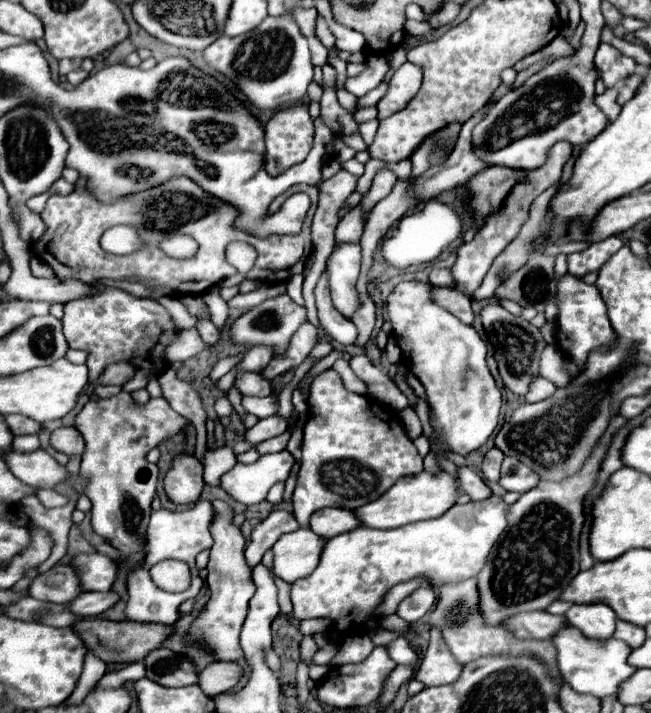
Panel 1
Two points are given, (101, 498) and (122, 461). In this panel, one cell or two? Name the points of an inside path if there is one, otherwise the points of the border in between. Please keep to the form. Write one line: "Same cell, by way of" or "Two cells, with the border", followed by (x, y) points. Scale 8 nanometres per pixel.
Same cell, by way of (97, 488), (122, 475)

